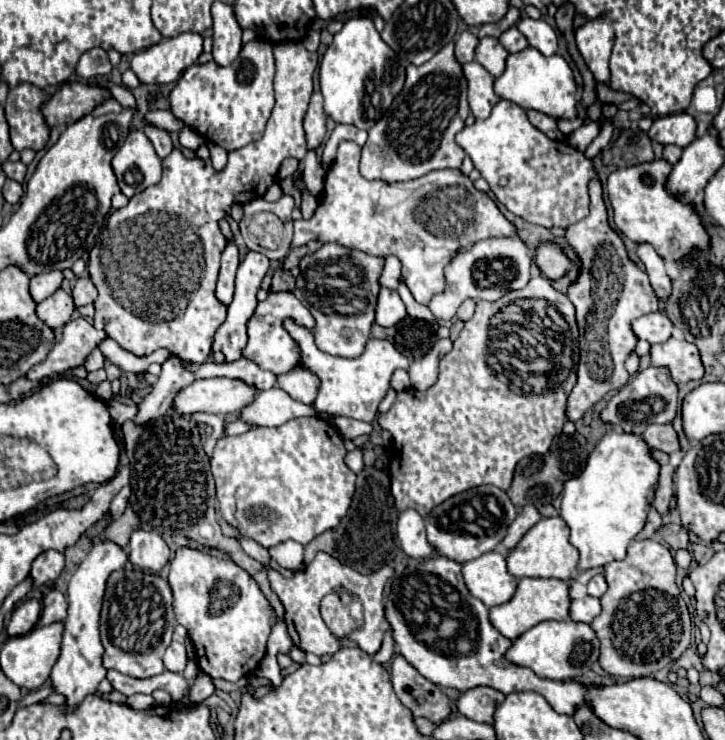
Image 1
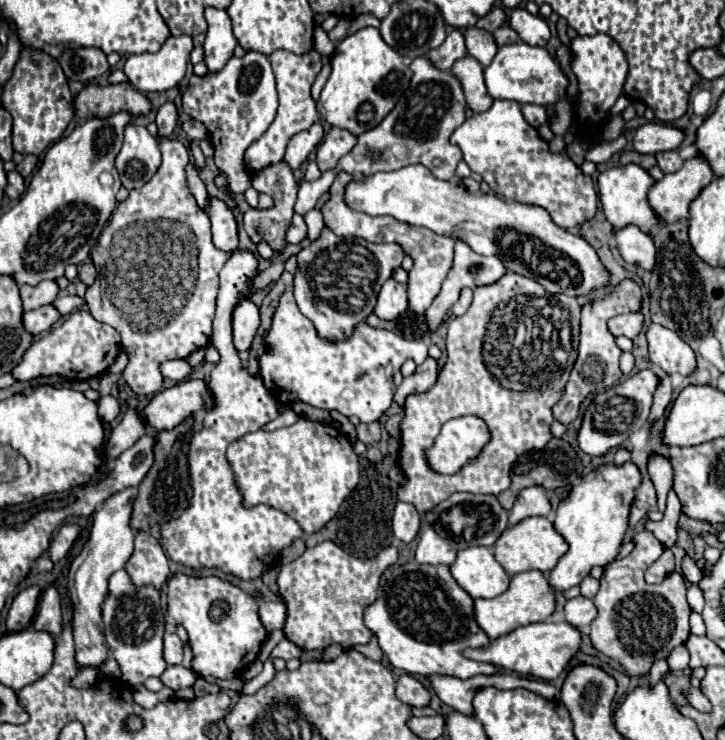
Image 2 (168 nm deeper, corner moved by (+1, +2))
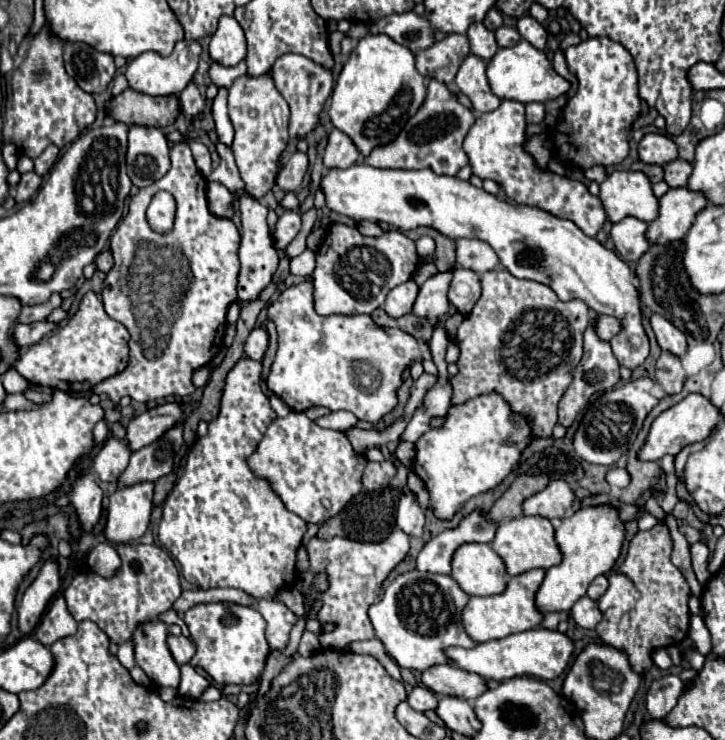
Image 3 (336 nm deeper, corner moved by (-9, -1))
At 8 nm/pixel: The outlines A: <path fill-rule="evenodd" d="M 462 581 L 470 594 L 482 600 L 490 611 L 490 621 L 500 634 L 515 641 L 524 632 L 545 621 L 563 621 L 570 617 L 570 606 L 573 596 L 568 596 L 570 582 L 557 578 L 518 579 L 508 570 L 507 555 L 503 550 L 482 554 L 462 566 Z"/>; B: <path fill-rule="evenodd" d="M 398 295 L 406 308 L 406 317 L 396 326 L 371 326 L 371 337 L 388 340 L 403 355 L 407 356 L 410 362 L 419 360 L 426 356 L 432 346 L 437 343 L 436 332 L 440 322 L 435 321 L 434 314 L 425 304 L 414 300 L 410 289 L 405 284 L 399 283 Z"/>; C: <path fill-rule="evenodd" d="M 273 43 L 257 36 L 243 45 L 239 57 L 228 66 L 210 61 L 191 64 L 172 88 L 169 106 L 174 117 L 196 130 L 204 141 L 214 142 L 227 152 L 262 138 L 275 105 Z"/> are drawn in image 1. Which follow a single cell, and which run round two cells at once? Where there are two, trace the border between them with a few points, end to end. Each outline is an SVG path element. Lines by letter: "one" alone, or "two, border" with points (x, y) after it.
A: two, border (519, 579), (514, 593), (508, 601), (488, 608)
B: two, border (406, 315), (426, 321), (434, 321)
C: one

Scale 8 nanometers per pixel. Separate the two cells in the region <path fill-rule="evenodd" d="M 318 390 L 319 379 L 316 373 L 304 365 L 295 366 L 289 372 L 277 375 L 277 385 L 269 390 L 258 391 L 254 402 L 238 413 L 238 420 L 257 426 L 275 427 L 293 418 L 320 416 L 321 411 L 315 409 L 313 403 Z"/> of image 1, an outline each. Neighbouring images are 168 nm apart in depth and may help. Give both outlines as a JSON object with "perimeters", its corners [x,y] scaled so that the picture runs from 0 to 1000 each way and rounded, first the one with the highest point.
{"perimeters":[[[[411,493],[399,503],[382,507],[382,520],[406,541],[432,546],[439,534],[440,512],[434,503]]],[[[383,520],[356,528],[348,546],[328,558],[328,568],[354,576],[379,577],[411,564],[441,562],[432,546],[406,541]]]]}

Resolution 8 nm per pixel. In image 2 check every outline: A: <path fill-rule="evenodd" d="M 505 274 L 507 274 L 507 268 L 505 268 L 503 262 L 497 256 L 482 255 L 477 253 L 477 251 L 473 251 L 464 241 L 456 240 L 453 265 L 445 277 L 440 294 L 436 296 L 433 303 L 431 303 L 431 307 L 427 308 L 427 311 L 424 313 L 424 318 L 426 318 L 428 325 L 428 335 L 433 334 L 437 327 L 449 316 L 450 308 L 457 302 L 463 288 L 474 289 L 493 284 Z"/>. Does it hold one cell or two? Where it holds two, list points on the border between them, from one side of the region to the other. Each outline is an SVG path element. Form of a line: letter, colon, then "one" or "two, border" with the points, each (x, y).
A: one

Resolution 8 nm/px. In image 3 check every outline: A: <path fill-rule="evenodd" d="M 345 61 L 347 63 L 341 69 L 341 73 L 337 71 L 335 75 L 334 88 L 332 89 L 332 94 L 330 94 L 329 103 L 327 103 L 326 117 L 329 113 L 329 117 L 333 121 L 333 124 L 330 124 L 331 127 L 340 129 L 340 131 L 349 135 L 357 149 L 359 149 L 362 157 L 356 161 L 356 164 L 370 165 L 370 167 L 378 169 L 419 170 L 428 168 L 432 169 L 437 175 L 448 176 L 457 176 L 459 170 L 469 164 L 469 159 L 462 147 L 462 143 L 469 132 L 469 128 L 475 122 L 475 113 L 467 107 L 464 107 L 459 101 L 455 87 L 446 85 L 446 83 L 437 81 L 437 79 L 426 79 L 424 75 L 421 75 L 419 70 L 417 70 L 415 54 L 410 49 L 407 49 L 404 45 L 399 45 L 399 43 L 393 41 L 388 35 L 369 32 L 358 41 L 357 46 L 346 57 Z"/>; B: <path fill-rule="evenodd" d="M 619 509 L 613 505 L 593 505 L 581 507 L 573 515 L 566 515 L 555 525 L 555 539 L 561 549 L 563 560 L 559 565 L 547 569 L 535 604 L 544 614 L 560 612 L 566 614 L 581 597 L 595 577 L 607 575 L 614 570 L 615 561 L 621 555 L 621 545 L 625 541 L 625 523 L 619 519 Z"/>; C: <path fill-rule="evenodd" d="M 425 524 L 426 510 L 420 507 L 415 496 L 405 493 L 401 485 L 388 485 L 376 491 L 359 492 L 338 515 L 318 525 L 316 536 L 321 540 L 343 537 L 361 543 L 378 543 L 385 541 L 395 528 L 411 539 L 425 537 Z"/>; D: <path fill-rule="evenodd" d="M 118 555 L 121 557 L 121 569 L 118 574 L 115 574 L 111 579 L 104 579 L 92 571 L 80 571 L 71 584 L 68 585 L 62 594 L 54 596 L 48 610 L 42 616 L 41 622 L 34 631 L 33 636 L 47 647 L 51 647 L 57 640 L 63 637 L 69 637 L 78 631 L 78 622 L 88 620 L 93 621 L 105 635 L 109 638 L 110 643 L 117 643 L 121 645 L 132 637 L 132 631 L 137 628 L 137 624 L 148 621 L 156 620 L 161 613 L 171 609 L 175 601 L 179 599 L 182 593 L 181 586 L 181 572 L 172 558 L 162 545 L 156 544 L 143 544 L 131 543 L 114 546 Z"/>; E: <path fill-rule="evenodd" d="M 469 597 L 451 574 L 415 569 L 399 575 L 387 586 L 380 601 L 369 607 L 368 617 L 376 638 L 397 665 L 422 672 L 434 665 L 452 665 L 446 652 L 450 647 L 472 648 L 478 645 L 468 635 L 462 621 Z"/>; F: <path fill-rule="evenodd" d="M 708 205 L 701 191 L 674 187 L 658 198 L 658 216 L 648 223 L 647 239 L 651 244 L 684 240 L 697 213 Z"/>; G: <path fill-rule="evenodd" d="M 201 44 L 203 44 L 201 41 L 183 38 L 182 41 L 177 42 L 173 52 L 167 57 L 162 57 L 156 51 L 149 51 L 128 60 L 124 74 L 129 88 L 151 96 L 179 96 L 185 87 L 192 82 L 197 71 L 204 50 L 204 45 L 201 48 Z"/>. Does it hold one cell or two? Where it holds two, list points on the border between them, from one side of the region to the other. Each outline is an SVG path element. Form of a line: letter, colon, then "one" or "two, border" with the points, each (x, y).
A: two, border (427, 79), (422, 103), (403, 128), (388, 142), (375, 146), (362, 156)
B: one
C: two, border (404, 493), (398, 500), (395, 511), (396, 527)
D: two, border (62, 593), (68, 611), (78, 621)
E: one
F: one
G: one

